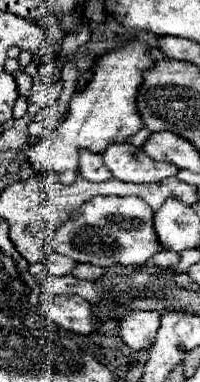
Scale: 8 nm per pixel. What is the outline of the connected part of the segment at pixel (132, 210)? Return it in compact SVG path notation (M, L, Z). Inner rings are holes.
M95 196L95 200L89 200L83 204L83 208L65 222L47 242L55 252L65 254L73 258L75 262L89 262L97 264L101 268L111 268L115 264L119 266L143 266L153 254L165 250L157 238L157 232L153 228L153 210L147 202L141 198L115 198L115 196Z

